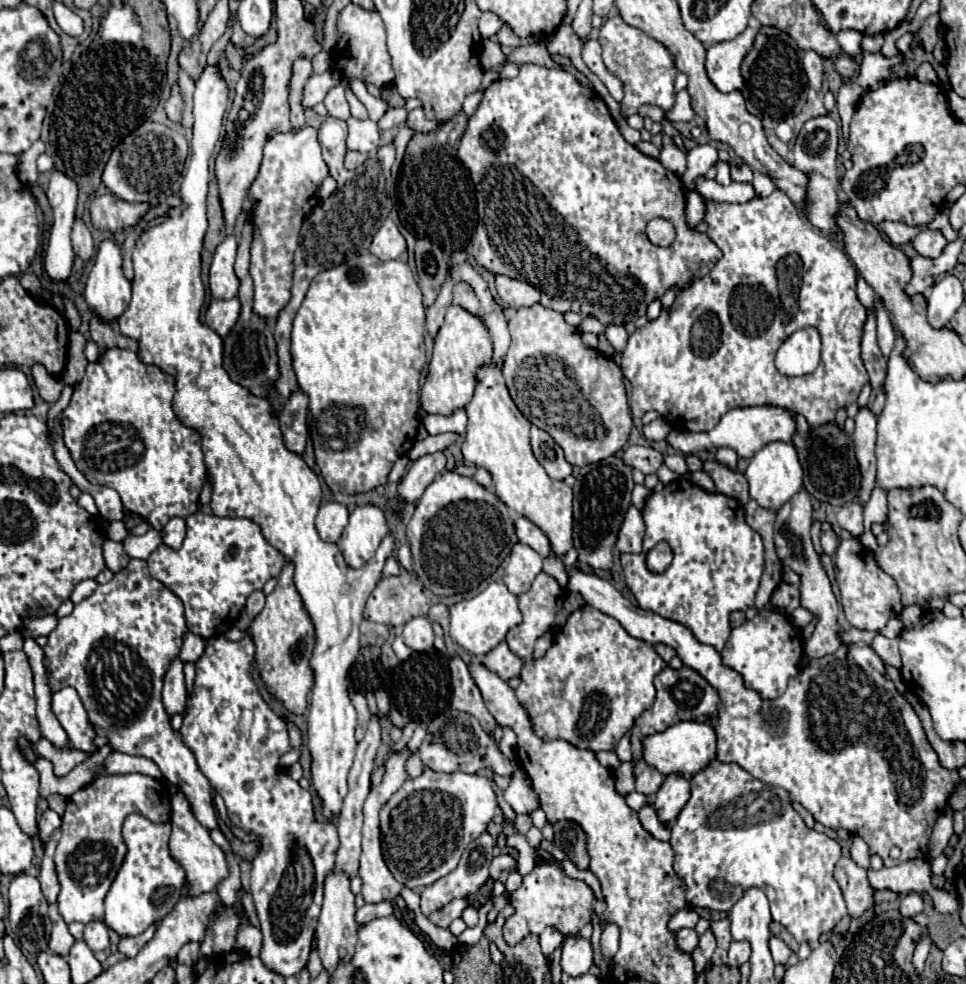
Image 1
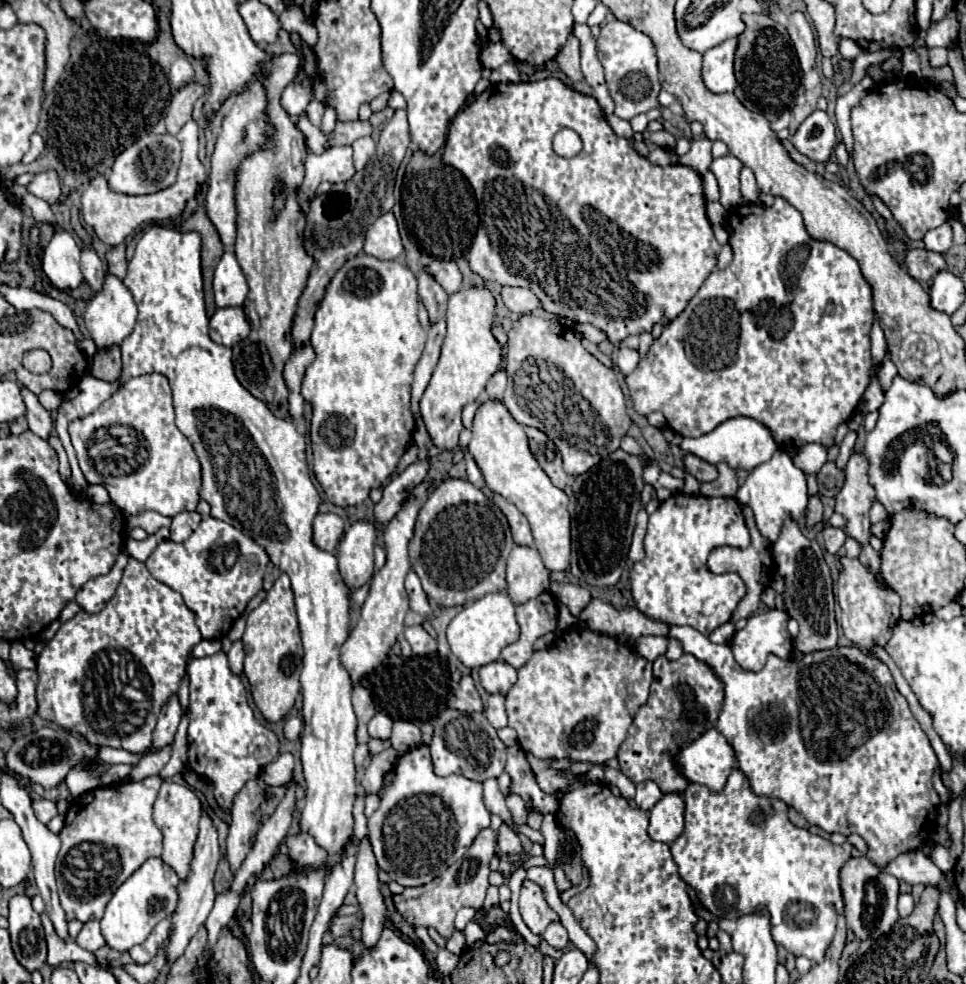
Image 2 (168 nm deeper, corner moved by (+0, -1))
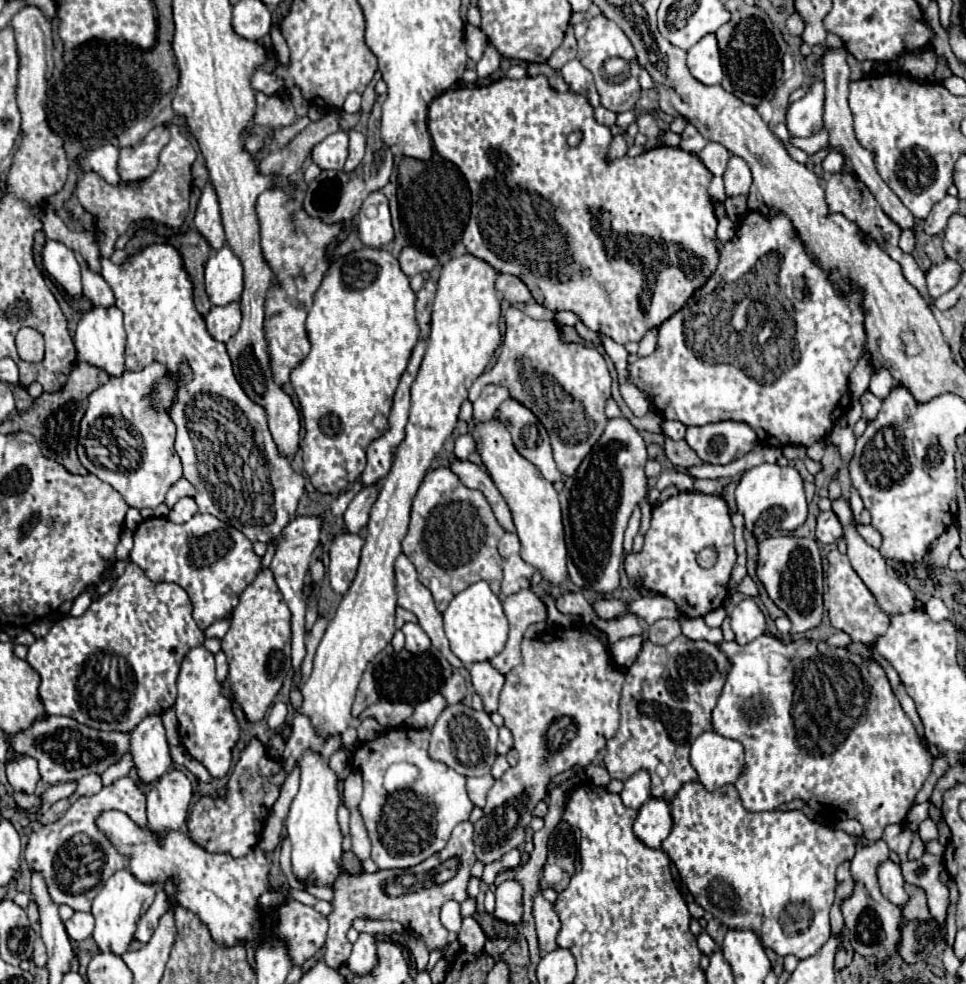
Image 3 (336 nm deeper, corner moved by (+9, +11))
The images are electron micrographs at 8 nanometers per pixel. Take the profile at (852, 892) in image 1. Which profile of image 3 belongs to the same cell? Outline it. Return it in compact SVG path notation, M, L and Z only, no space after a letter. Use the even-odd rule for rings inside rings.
M883 839L857 849L857 853L851 859L851 867L849 867L851 877L855 881L855 889L841 903L847 935L849 935L853 949L857 953L861 953L863 957L873 957L873 959L881 959L881 961L889 959L897 951L899 925L901 925L901 907L887 901L881 895L881 889L877 883L877 869L887 859L889 859L889 847Z

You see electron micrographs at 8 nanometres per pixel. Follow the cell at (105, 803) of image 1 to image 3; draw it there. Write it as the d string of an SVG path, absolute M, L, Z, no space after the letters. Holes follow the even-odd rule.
M123 777L103 787L97 795L79 797L61 819L29 835L25 859L33 871L43 873L49 895L57 905L65 903L75 911L89 911L95 895L105 885L105 881L115 871L125 869L127 855L119 855L119 849L111 843L111 839L107 839L107 835L97 829L97 817L103 811L123 811L125 815L133 817L139 827L147 827L145 793L137 781Z

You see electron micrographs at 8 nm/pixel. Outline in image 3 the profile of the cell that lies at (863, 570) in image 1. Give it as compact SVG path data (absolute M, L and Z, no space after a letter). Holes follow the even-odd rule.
M831 549L829 557L829 571L827 571L827 587L829 587L829 621L835 629L845 631L857 643L873 645L889 627L889 615L879 607L875 595L865 587L859 575L853 571L845 553Z

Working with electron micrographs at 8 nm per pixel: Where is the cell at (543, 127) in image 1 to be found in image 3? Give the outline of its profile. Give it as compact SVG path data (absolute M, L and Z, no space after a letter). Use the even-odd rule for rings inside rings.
M545 75L537 77L523 77L523 79L509 79L503 77L499 81L493 81L489 85L473 85L473 87L461 87L453 91L441 93L431 105L429 105L429 133L435 145L435 151L455 163L459 171L465 175L469 191L471 191L471 217L467 223L467 229L463 233L463 245L467 253L475 255L477 259L483 259L489 263L497 273L511 273L523 279L527 283L531 295L541 303L543 307L551 311L573 311L581 321L593 329L599 331L607 337L611 337L615 343L625 345L627 341L641 341L643 333L647 329L659 327L667 317L671 317L677 309L685 305L685 301L693 295L697 287L701 287L709 275L715 271L717 259L719 259L719 249L715 245L715 227L717 227L717 217L707 193L707 185L711 181L711 173L707 167L699 161L697 155L687 153L679 147L655 147L645 151L639 157L621 157L621 159L607 159L607 151L611 145L611 131L609 127L601 125L593 117L593 107L587 103L587 95L583 93L573 93L565 91L559 93L555 91ZM577 129L587 129L583 135L581 143L577 147L567 145L567 135Z

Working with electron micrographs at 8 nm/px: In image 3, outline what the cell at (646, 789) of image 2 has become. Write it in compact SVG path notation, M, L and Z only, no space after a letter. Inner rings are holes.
M637 771L631 779L625 781L625 787L621 791L621 799L627 807L639 809L649 797L651 797L649 771Z

